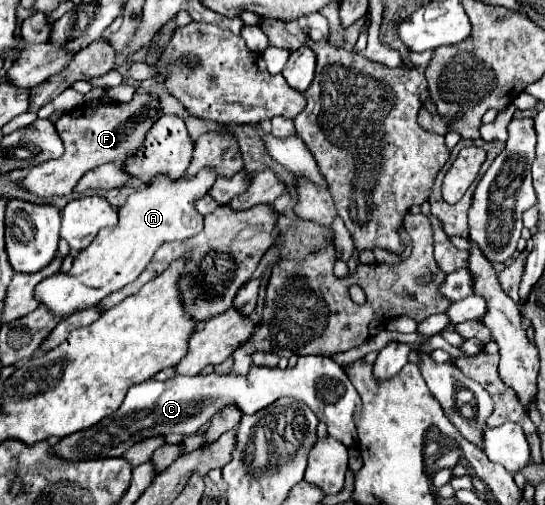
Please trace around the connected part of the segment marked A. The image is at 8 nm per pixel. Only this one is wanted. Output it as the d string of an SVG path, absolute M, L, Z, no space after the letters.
M204 168L194 178L182 178L176 182L166 176L158 176L154 184L128 198L128 202L120 208L120 222L114 228L102 228L90 246L76 254L74 264L66 274L56 272L54 276L44 278L34 288L34 298L54 316L68 318L78 310L96 306L108 294L134 282L162 242L186 240L202 230L204 224L200 212L196 210L196 202L212 188L214 180L216 174L210 168Z

